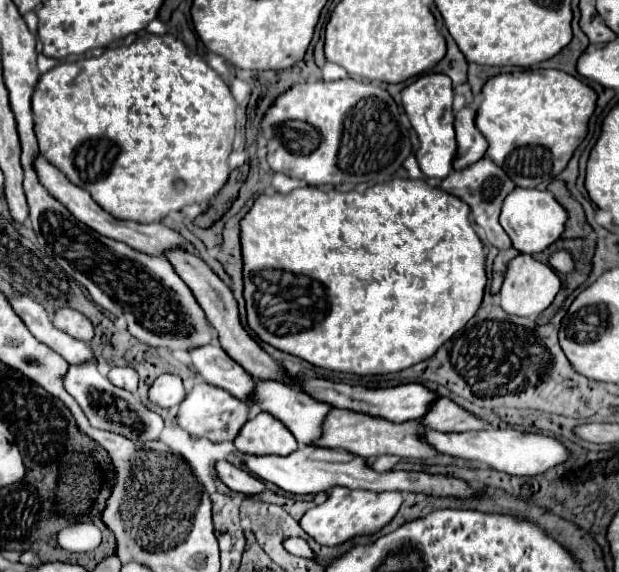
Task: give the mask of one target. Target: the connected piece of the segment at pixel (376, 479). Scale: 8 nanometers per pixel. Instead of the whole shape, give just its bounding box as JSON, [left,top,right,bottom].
[241,447,475,497]

